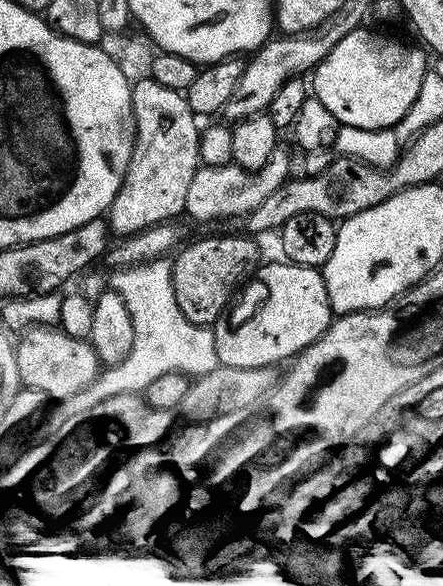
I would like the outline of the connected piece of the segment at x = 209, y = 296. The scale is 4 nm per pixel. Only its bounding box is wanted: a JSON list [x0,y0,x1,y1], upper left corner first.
[172,236,262,326]

